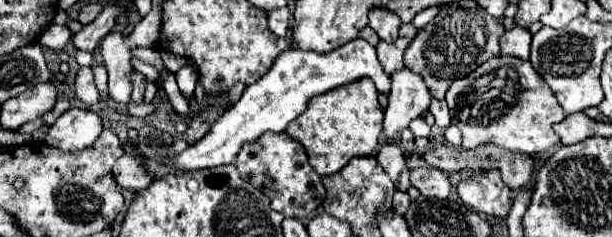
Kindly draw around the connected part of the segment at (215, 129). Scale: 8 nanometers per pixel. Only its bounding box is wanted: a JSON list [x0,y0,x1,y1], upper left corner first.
[139,38,391,178]

